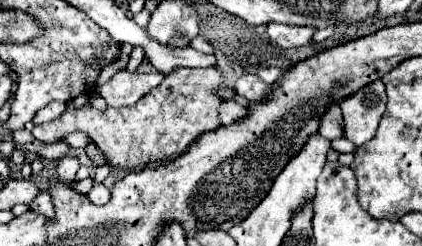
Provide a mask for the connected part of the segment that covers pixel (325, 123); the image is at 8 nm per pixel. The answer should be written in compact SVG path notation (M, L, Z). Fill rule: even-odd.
M339 104L329 106L327 114L321 116L321 120L319 120L319 134L325 136L327 140L343 136L343 116L341 116Z

